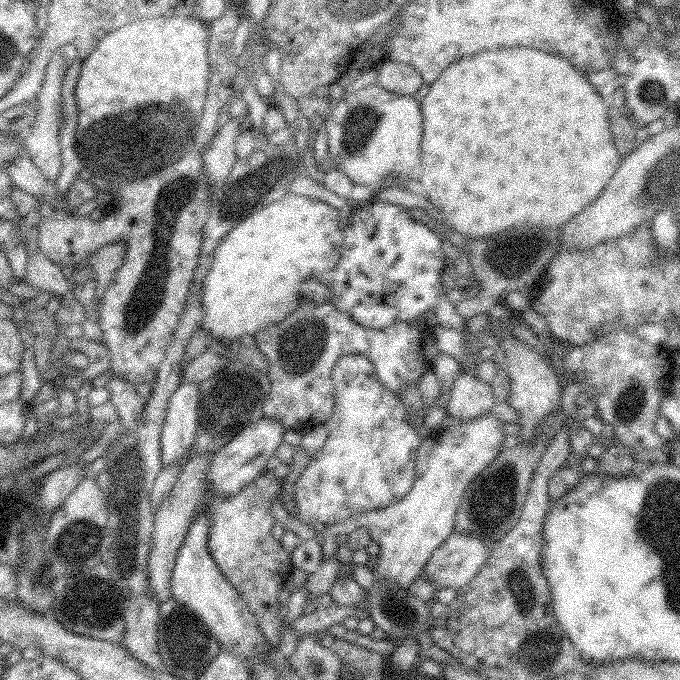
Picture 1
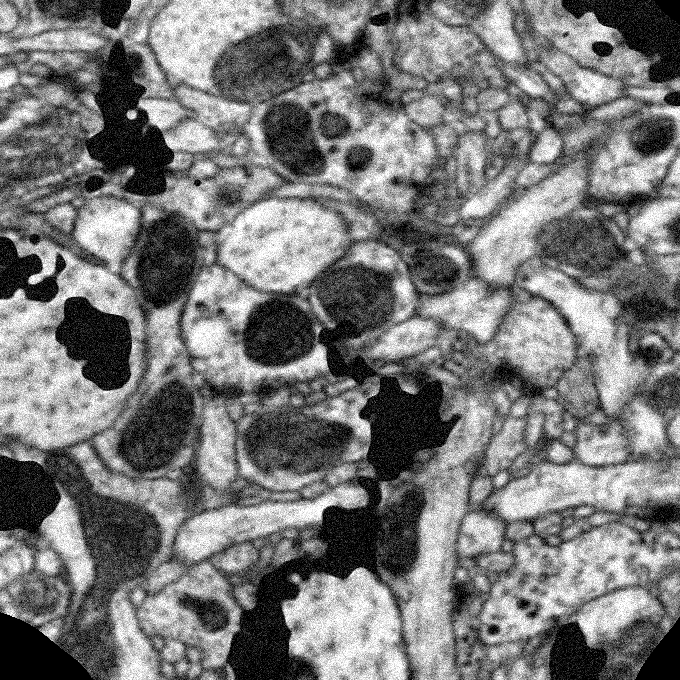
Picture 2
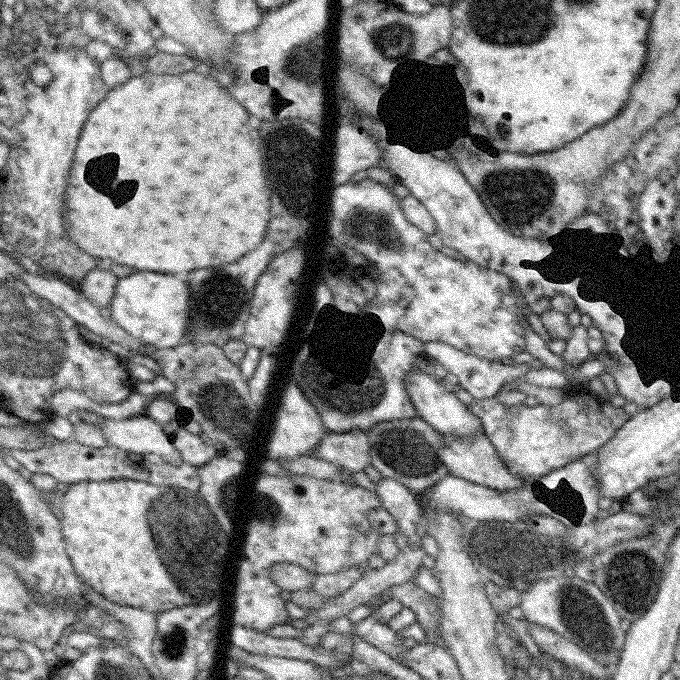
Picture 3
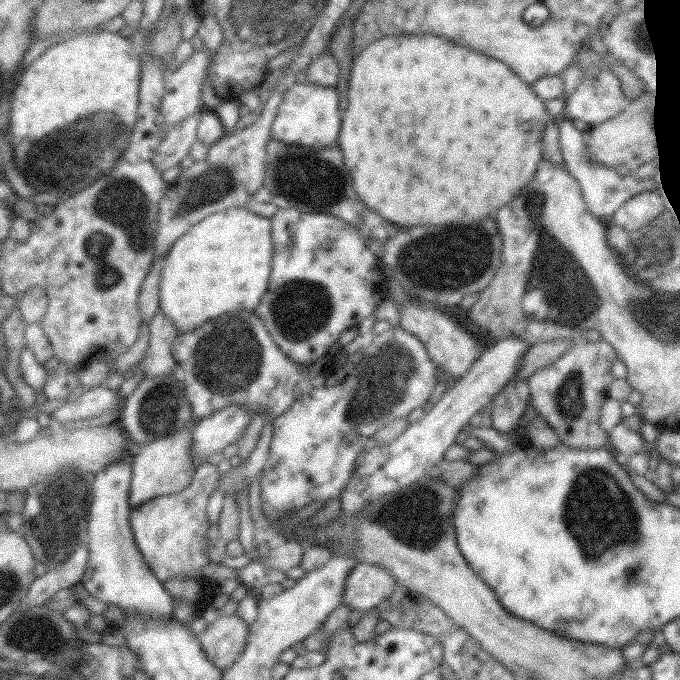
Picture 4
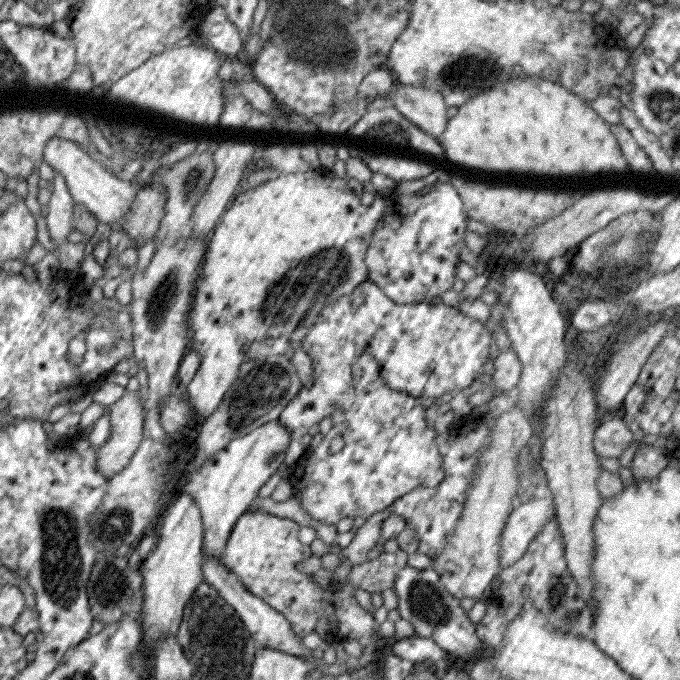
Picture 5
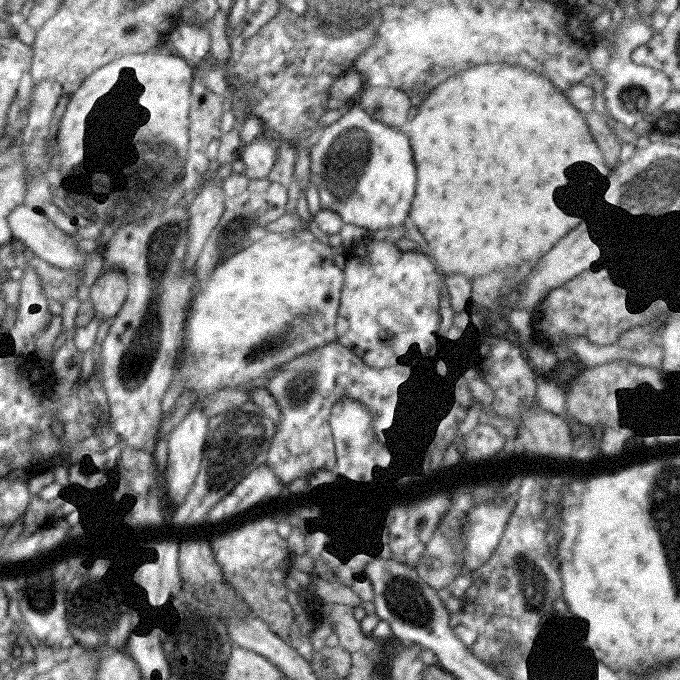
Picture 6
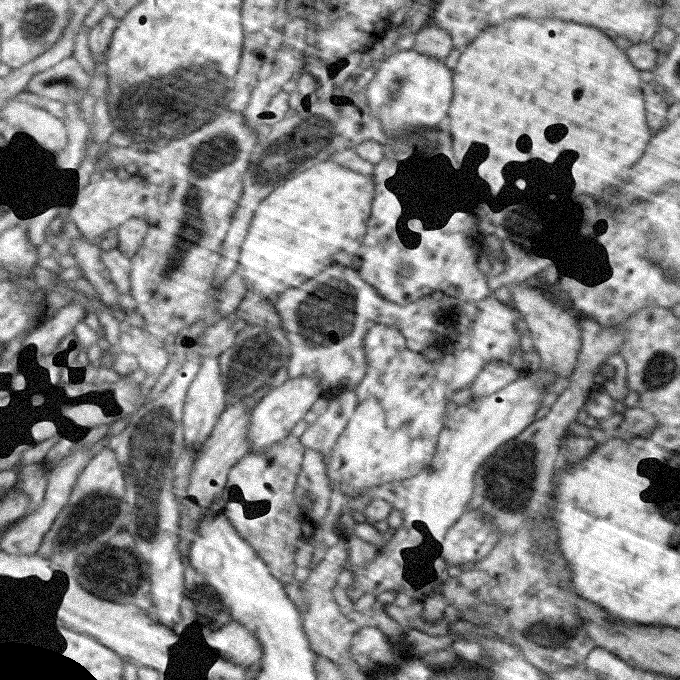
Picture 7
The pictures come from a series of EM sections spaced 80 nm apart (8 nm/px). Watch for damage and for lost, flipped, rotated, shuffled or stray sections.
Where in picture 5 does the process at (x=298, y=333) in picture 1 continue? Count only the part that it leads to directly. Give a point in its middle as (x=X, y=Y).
(x=425, y=349)

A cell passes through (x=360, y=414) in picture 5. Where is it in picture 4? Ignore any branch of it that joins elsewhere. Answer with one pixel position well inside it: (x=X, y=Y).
(x=314, y=449)

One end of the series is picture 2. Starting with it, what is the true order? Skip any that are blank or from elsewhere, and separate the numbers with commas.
2, 4, 3, 7, 1, 6, 5

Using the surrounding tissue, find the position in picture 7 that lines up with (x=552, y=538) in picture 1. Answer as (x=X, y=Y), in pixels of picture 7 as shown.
(x=575, y=511)

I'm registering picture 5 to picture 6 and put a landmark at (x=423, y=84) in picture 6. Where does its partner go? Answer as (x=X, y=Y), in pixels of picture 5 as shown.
(x=458, y=83)

